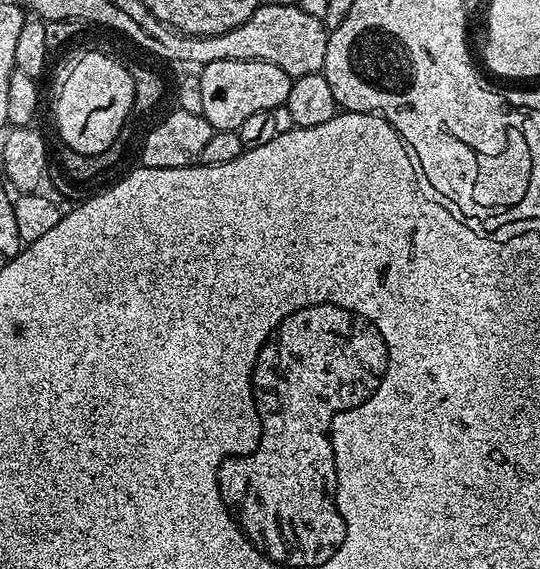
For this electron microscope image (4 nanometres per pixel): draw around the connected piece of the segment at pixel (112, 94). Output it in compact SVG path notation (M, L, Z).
M89 52L70 70L69 77L61 84L61 93L57 96L57 132L65 148L94 156L111 147L116 136L127 127L125 119L133 111L133 84L128 67L101 52Z

